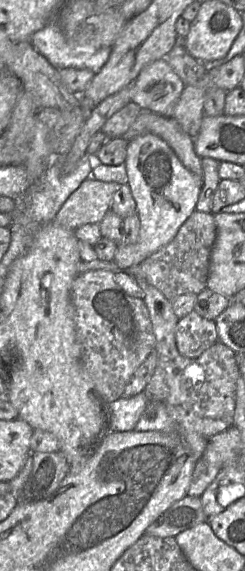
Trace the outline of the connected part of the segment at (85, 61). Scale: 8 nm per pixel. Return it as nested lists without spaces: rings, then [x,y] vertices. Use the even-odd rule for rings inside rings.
[[[53,22],[34,33],[30,44],[57,69],[90,69],[95,74],[100,72],[112,52],[112,47],[97,48],[69,41]]]

